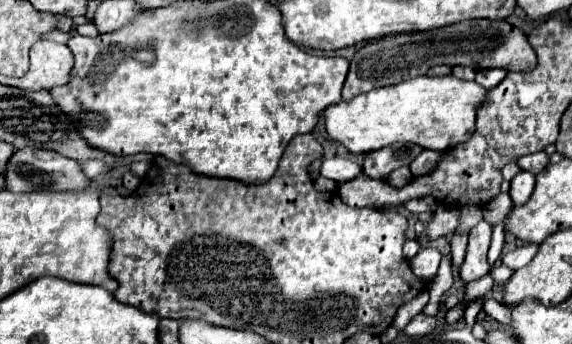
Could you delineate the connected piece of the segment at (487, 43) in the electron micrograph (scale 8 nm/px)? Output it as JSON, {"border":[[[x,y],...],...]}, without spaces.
{"border":[[[466,20],[446,28],[436,28],[428,32],[398,34],[366,42],[350,60],[350,72],[342,88],[342,100],[352,100],[360,92],[368,92],[382,86],[392,86],[396,82],[422,76],[428,68],[436,64],[448,66],[470,66],[474,70],[482,68],[504,68],[510,72],[534,70],[536,54],[524,36],[524,32],[506,20]]]}

